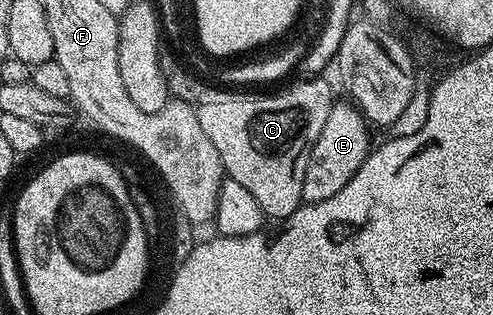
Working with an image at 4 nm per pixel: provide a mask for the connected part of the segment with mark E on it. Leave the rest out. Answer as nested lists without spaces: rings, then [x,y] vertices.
[[[333,102],[330,117],[326,117],[326,125],[322,125],[322,133],[318,133],[318,141],[314,141],[314,149],[310,149],[310,161],[306,165],[306,177],[302,185],[304,203],[326,201],[326,197],[334,197],[338,189],[346,189],[346,181],[362,169],[374,142],[368,136],[370,124],[361,115],[360,110],[351,102]]]

